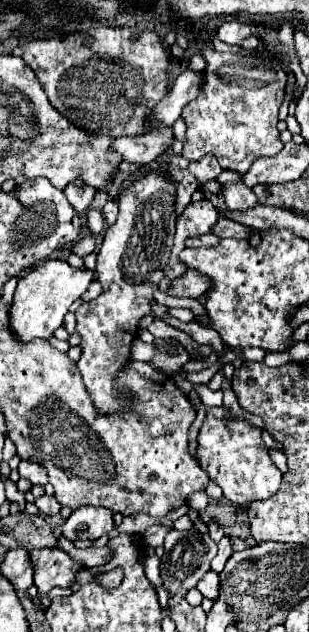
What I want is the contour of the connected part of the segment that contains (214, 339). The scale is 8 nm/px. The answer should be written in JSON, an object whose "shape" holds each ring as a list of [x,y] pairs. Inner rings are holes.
{"shape":[[[167,316],[167,318],[163,318],[163,320],[165,320],[165,322],[169,322],[171,326],[179,328],[179,330],[183,330],[183,332],[187,332],[195,342],[199,342],[199,344],[211,344],[211,346],[213,346],[213,350],[215,350],[217,354],[221,354],[221,352],[223,352],[221,338],[219,338],[219,334],[217,334],[213,328],[201,326],[201,324],[197,324],[197,322],[185,324],[185,322],[181,322],[181,320],[177,320],[177,318],[171,318],[171,316]]]}

